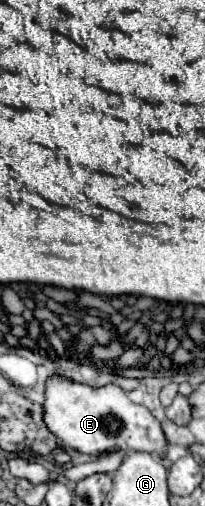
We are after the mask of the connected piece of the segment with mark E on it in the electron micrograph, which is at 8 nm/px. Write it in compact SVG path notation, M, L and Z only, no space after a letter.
M53 376L47 380L43 410L45 424L59 438L59 442L81 454L97 456L113 450L137 450L157 454L159 458L167 456L167 440L159 420L145 406L131 402L127 392L115 384L93 388L75 384L63 376Z

